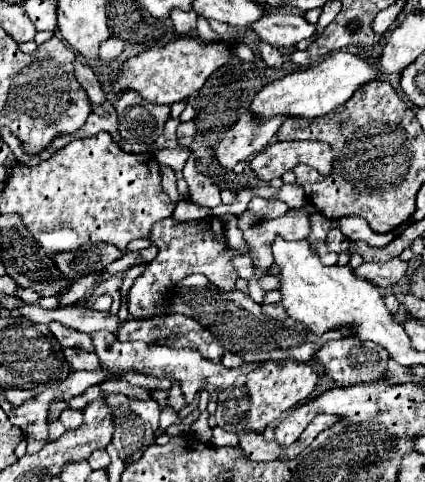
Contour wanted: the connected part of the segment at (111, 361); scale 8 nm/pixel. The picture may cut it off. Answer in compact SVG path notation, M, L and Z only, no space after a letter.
M107 330L93 332L91 340L93 340L95 354L101 360L103 370L111 370L111 372L139 370L143 374L151 374L151 376L157 376L157 378L161 378L165 374L171 374L173 380L179 380L187 404L193 401L201 386L213 386L215 394L219 394L223 388L227 388L235 382L237 374L245 374L245 372L255 368L255 364L245 364L241 370L229 370L223 364L211 362L211 360L203 358L199 352L193 352L193 350L185 350L185 348L175 350L175 348L169 348L169 346L153 346L153 344L145 344L145 342L121 342L121 340L117 340L117 336L113 332L107 332Z

